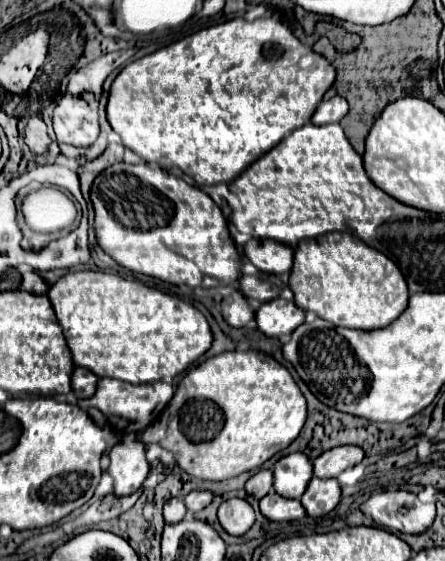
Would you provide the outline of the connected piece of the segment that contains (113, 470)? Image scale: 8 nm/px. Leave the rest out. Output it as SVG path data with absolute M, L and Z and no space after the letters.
M133 433L123 435L121 441L111 449L109 453L111 465L109 465L108 472L115 479L117 495L131 495L143 485L149 473L145 449L147 447Z

